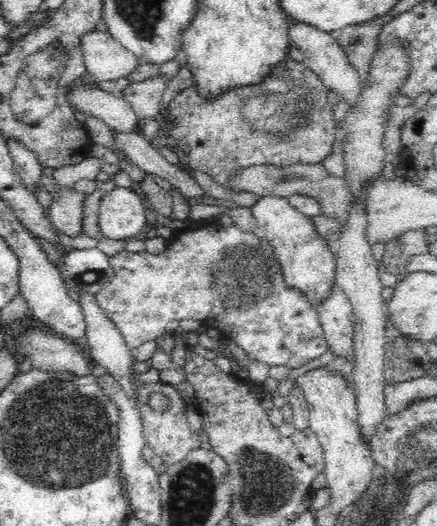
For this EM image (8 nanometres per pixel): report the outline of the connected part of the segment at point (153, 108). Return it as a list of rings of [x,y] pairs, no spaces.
[[[154,76],[140,82],[130,82],[119,96],[125,99],[135,111],[137,118],[152,119],[159,113],[166,77]]]

